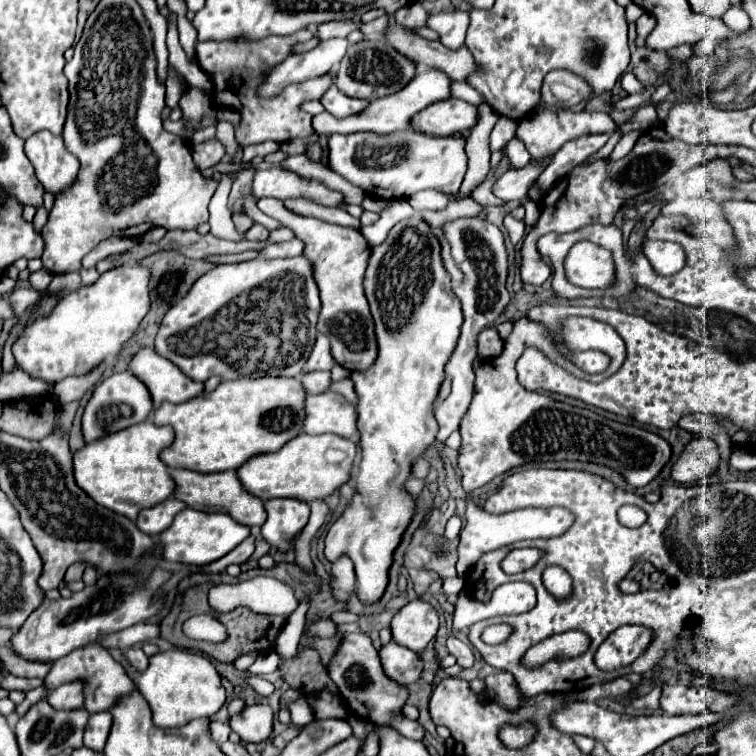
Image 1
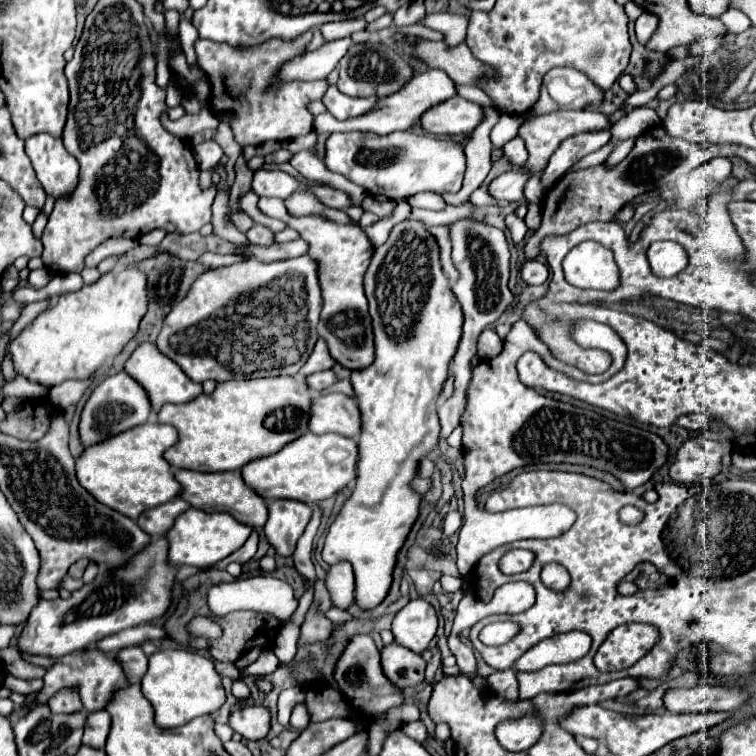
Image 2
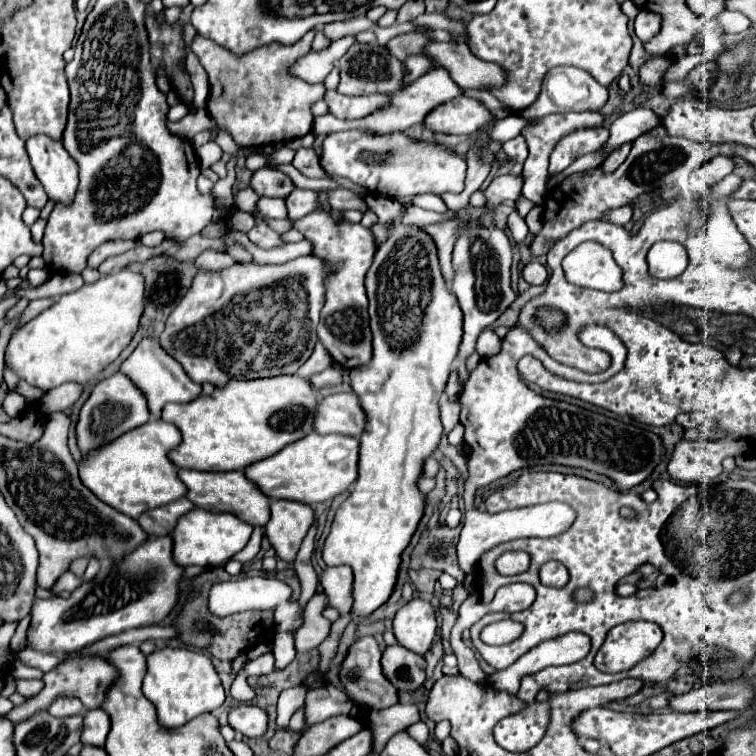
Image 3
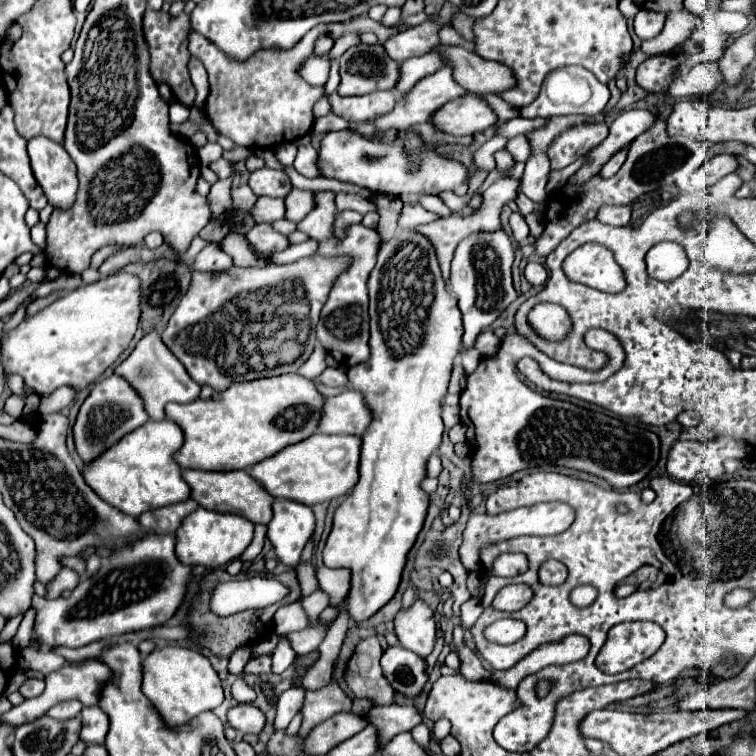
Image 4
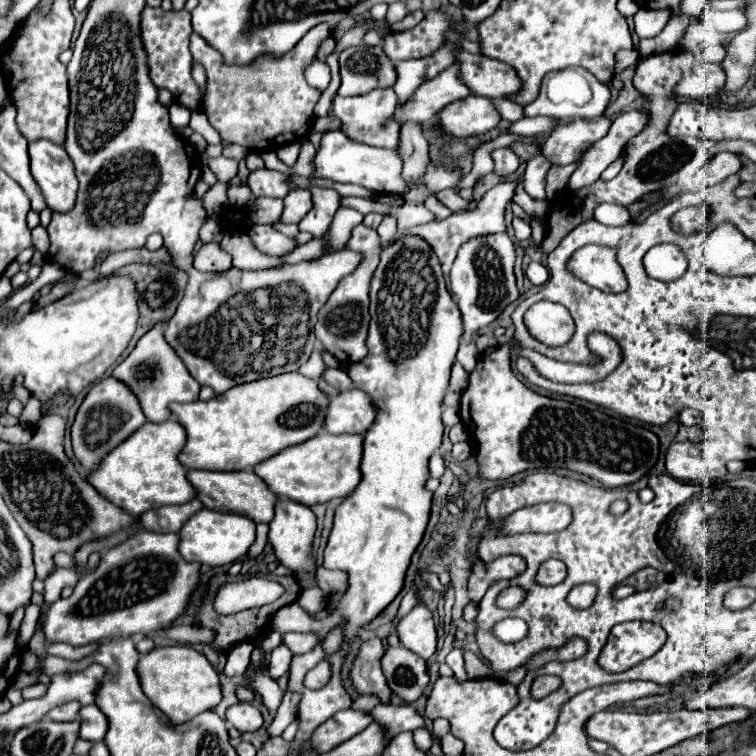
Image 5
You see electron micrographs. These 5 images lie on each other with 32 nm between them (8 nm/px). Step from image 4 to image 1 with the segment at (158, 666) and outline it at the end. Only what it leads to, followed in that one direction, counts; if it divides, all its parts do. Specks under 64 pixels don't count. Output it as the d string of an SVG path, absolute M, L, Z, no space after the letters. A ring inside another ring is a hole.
M108 650L114 660L118 660L130 680L136 684L144 700L152 710L152 720L158 728L178 728L196 718L212 718L224 706L224 686L220 682L220 674L216 672L214 664L204 658L202 654L188 652L188 650L166 650L158 652L150 658L150 666L140 672L128 664L124 658L124 650Z

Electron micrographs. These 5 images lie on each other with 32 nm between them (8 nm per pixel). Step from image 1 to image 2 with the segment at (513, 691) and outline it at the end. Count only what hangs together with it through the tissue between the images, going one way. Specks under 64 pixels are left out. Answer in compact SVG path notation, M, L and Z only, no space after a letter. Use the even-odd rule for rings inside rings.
M514 670L494 672L492 674L492 694L498 694L504 700L516 702L518 700L518 680Z

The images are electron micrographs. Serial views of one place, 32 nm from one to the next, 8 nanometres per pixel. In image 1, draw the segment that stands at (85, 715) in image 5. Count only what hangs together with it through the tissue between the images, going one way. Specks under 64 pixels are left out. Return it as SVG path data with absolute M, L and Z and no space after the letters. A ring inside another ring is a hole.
M110 712L92 714L88 720L88 728L84 730L84 746L92 748L94 752L102 752L110 734L110 726L112 726Z

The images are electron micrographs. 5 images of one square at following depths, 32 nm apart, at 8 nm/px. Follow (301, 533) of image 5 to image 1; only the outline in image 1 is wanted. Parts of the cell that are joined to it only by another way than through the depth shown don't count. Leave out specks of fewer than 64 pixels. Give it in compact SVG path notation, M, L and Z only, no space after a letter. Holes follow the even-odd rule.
M274 498L264 502L266 510L266 522L262 524L260 532L262 538L286 550L290 542L296 538L296 534L306 526L308 516L310 516L310 506L308 502L300 502L294 498Z

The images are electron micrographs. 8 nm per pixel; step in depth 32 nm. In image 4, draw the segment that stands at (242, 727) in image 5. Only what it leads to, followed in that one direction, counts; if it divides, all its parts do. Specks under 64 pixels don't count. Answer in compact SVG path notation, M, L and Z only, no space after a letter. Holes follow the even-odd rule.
M238 704L228 710L228 724L242 734L260 734L266 726L266 716L252 704Z

